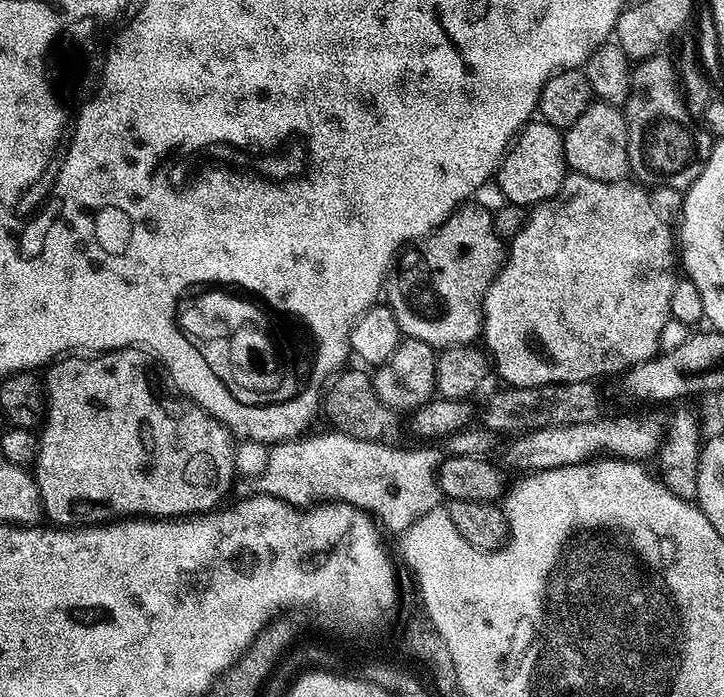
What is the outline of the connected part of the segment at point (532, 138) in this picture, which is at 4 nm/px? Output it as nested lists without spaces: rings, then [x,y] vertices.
[[[536,118],[516,133],[500,167],[494,173],[494,184],[500,187],[507,203],[535,206],[558,194],[565,175],[564,138],[561,129]]]

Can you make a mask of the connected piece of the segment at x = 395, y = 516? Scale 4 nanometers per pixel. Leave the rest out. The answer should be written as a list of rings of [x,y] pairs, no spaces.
[[[327,431],[271,445],[267,449],[268,461],[264,464],[264,477],[260,480],[264,488],[261,489],[267,495],[297,506],[307,505],[308,496],[353,504],[371,513],[387,531],[389,528],[396,534],[414,526],[422,514],[441,507],[442,493],[436,480],[442,459],[439,447],[400,448],[366,442],[344,432]]]

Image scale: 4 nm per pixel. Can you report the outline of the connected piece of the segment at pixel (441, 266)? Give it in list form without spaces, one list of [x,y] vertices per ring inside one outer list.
[[[472,203],[459,205],[455,212],[449,214],[446,222],[423,237],[419,245],[420,260],[428,271],[428,288],[432,292],[416,292],[416,252],[412,246],[405,247],[397,255],[382,281],[382,292],[388,309],[394,314],[401,333],[409,340],[421,340],[437,350],[471,345],[475,341],[472,339],[481,335],[484,326],[484,295],[506,259],[506,244],[494,230],[492,212],[480,204]]]

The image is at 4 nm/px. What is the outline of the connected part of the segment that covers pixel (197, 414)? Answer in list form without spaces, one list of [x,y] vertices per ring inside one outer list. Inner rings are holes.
[[[117,348],[99,354],[72,354],[47,369],[46,415],[38,432],[34,475],[45,517],[53,525],[91,526],[113,518],[192,516],[213,511],[221,503],[220,496],[227,494],[236,472],[232,433],[197,404],[159,396],[152,389],[147,359],[141,349]]]

